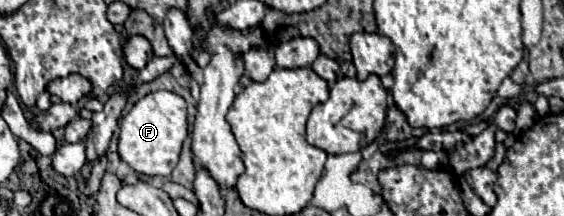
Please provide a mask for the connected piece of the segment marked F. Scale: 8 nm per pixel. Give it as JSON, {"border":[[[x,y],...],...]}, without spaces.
{"border":[[[168,90],[150,92],[140,98],[122,118],[118,138],[120,158],[128,162],[128,166],[138,174],[170,176],[170,172],[178,164],[182,142],[188,136],[186,126],[186,102],[182,96]]]}

